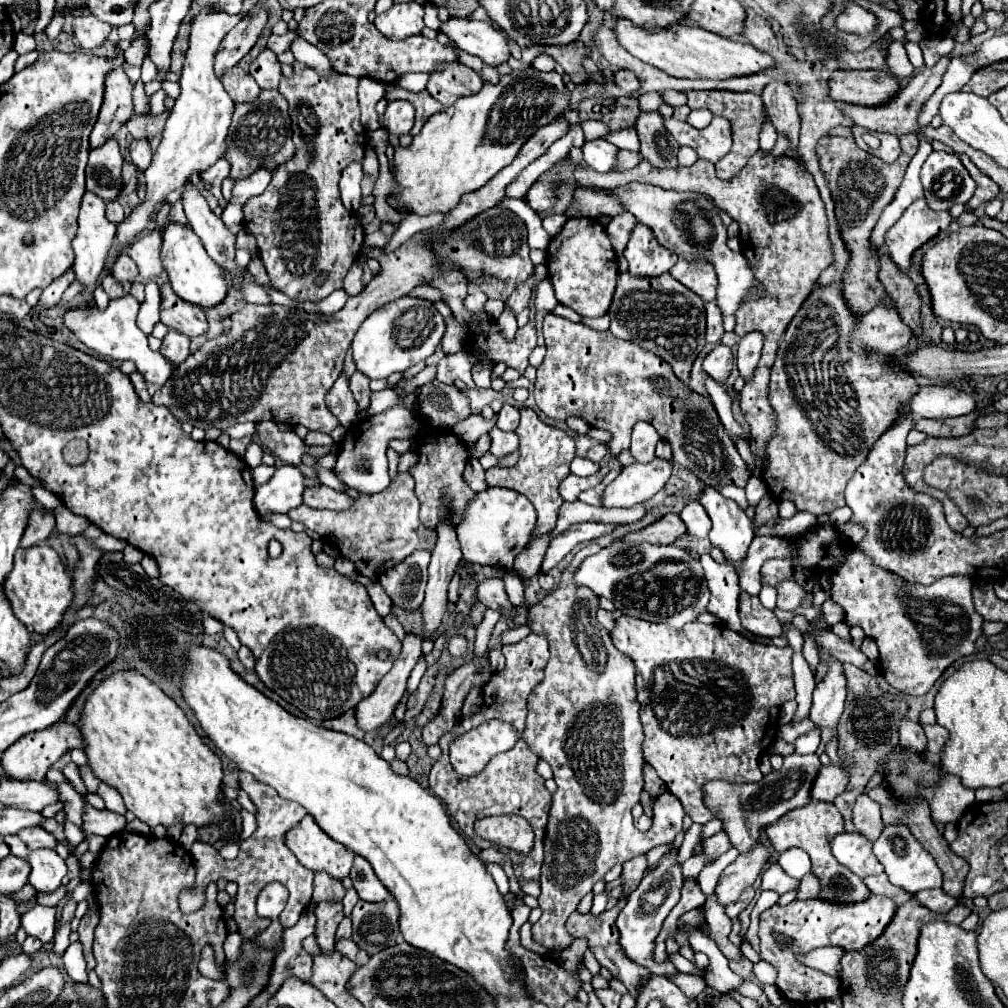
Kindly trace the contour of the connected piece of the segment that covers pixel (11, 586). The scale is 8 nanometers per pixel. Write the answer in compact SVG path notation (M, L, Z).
M33 546L29 550L15 552L15 564L5 578L3 584L5 598L9 600L13 614L31 630L39 634L47 634L61 624L63 612L71 606L73 590L71 590L71 574L63 566L57 552L49 546Z

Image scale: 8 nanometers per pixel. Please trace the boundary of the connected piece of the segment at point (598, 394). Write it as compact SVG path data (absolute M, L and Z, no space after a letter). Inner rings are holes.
M553 313L547 314L543 320L543 336L545 336L547 354L541 366L537 368L537 382L535 382L535 400L541 412L545 412L553 420L567 420L569 416L579 416L589 426L609 432L611 434L609 448L613 456L629 448L631 430L635 422L639 420L653 422L659 436L671 444L673 462L689 468L703 484L717 486L717 488L733 484L745 488L751 472L747 470L747 464L739 456L731 436L725 434L725 428L717 416L711 398L697 394L689 386L681 384L681 380L677 380L669 362L639 348L633 342L615 338L609 330L597 332L581 322L575 324Z

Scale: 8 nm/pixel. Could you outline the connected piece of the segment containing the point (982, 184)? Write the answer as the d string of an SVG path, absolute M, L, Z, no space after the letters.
M966 154L960 155L960 160L965 164L965 168L969 170L969 174L971 174L971 178L977 182L977 188L975 188L975 194L973 194L973 198L967 202L967 208L971 208L971 210L977 210L977 206L981 206L981 204L987 204L989 200L993 200L999 192L1001 192L1001 188L987 176L987 174L983 174L973 162L971 162L971 158L969 158Z

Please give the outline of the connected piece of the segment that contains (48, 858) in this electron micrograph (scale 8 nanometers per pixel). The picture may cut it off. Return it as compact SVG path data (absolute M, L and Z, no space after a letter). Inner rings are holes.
M7 836L5 842L11 848L11 854L17 858L25 860L31 866L29 882L39 890L39 892L53 892L57 886L61 886L63 876L67 874L65 860L55 852L47 848L39 850L29 850L17 836Z

